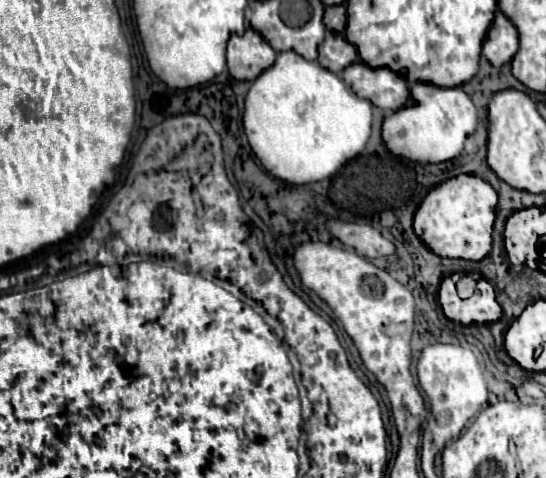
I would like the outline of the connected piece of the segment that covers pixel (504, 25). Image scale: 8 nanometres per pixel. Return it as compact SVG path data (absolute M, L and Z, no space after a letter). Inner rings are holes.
M495 16L495 22L491 24L491 30L487 32L487 38L483 42L485 58L499 68L513 60L517 48L519 48L517 28L505 16Z

